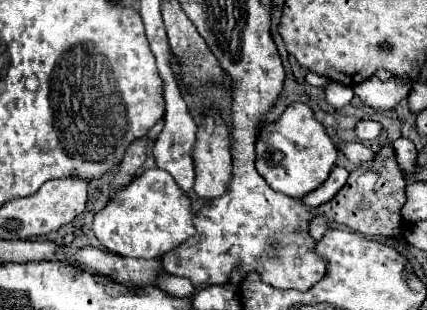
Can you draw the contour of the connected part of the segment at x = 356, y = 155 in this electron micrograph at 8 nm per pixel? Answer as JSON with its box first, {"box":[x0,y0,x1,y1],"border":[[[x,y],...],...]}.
{"box":[341,142,377,166],"border":[[[349,142],[349,144],[341,146],[341,150],[349,158],[349,162],[353,162],[355,166],[365,164],[365,162],[373,162],[373,158],[377,158],[377,154],[371,148],[363,146],[361,142]]]}

